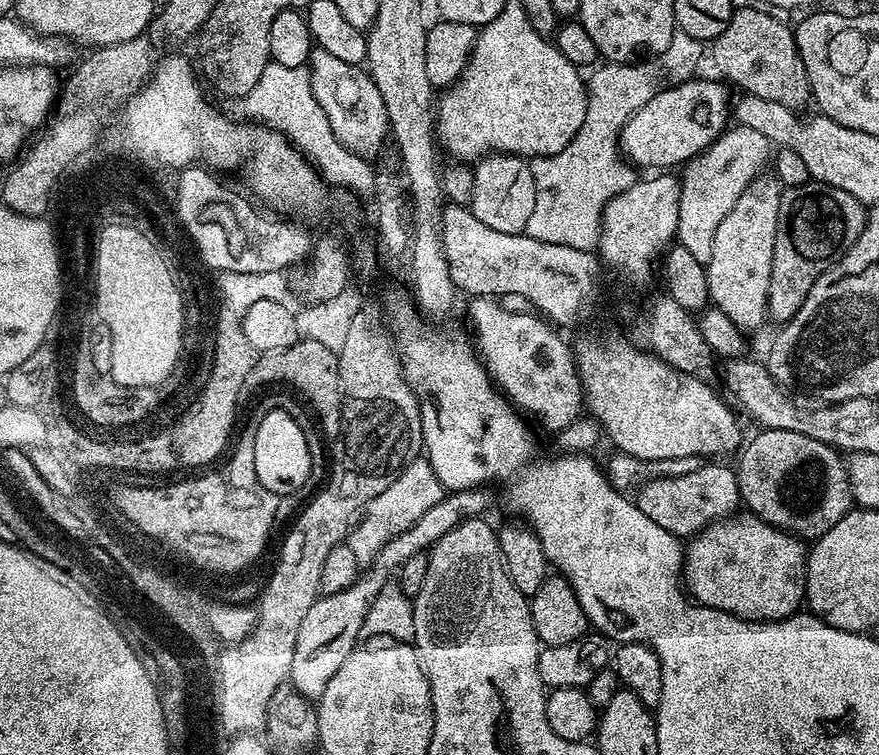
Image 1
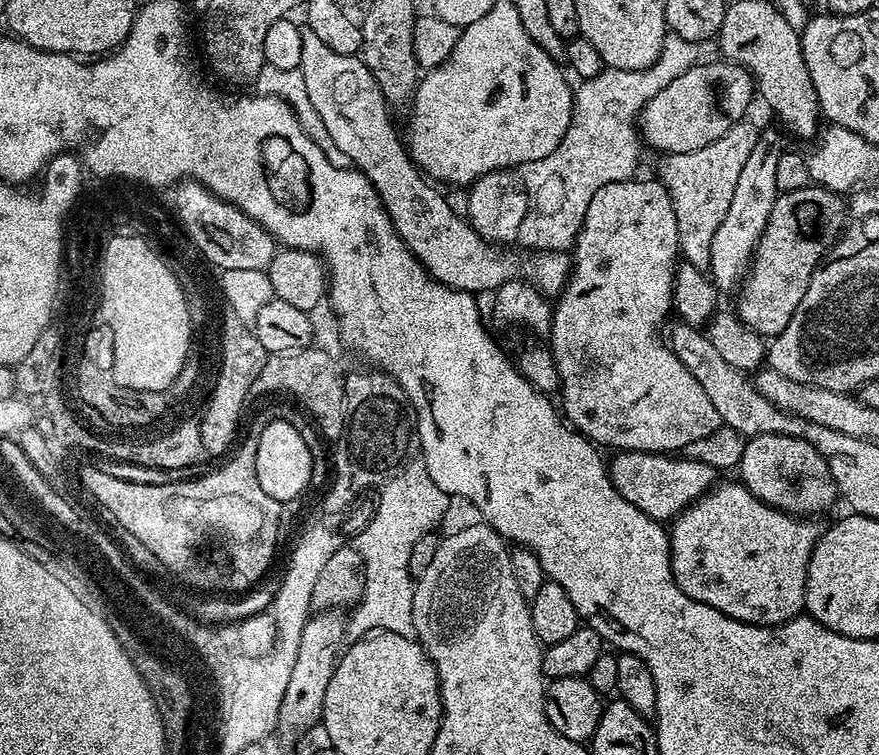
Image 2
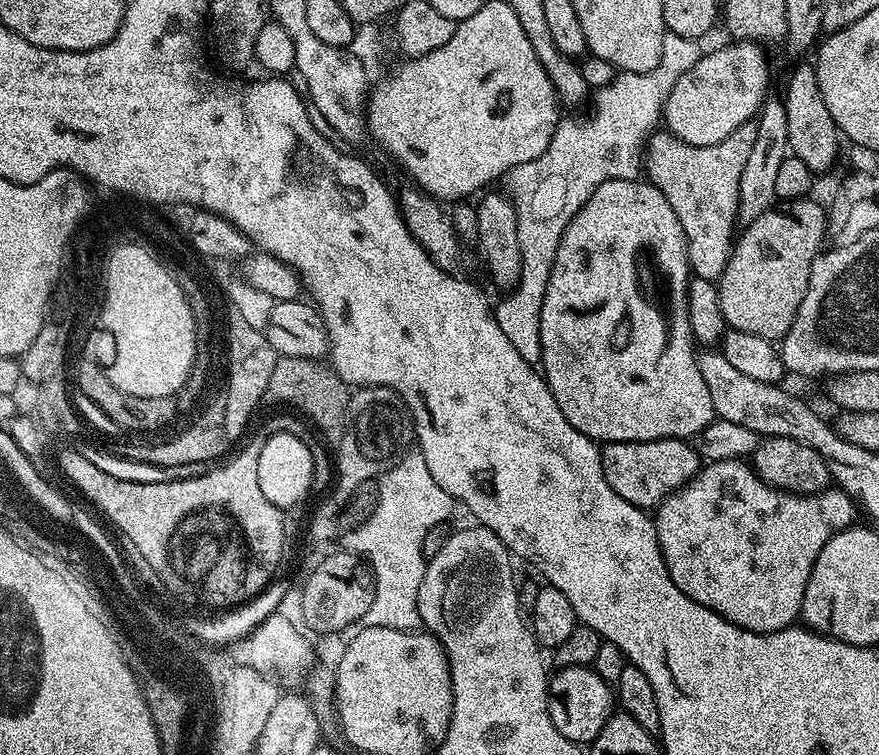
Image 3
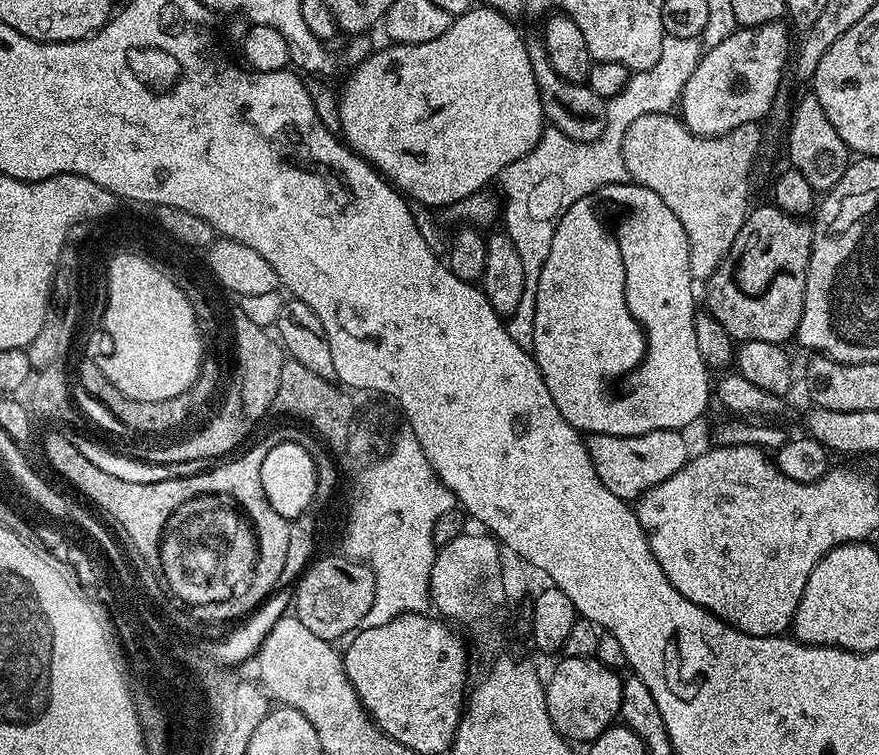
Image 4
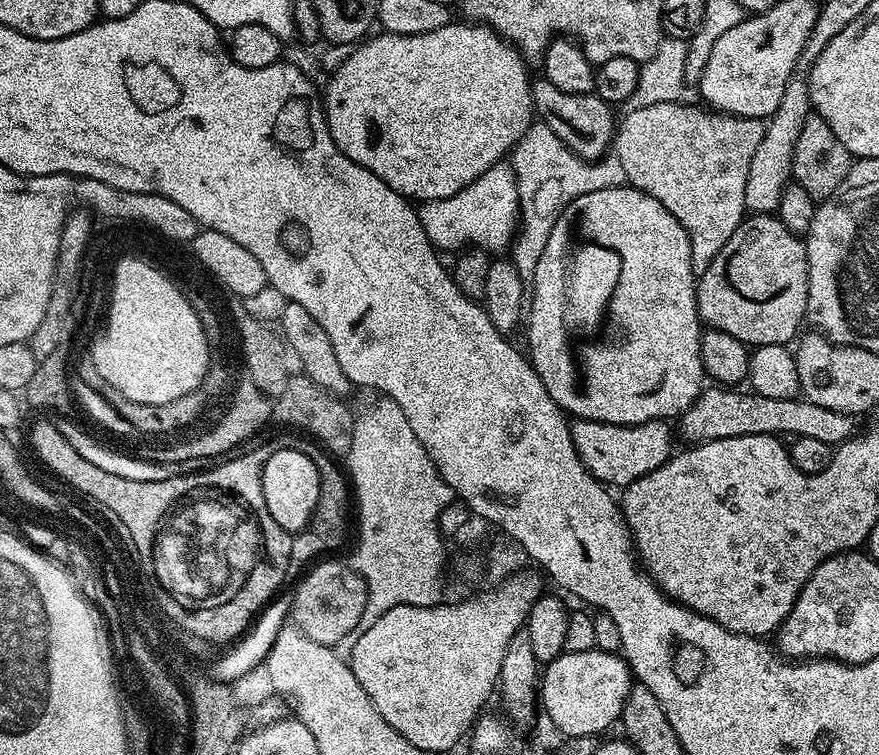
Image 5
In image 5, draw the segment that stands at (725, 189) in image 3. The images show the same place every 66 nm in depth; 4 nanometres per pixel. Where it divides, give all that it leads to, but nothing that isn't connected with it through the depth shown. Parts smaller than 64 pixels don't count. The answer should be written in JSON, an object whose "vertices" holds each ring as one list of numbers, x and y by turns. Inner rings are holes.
{"vertices":[[674,100,632,108,624,117,619,117,614,137,614,156,622,170,626,170,627,183,650,194,650,198,658,198,658,202,682,222,682,230,686,230,690,238,692,271,697,274,714,262,718,250,730,242,734,230,746,219,746,174,750,174,750,158,754,158,754,150,758,150,758,142,762,142,765,126,762,120,728,116,725,112,709,114,700,108]]}

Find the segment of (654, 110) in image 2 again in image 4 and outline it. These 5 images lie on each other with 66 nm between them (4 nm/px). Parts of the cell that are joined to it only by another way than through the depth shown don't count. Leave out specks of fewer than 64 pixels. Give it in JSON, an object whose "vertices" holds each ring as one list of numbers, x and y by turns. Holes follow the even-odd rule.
{"vertices":[[784,22,761,28,737,27,730,38,707,49,680,95,678,112,684,125,696,136,724,136,738,126,763,121,790,64,788,32,789,25]]}

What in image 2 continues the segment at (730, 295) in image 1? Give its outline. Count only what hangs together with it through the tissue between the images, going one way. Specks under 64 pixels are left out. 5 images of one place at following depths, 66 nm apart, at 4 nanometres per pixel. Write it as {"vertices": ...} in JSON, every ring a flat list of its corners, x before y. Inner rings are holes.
{"vertices":[[779,127,776,128,768,128,757,135,754,150,750,152,750,158,742,166,742,174,738,174,738,186,734,186,734,198,730,198,730,210,726,210,726,218,722,218,718,234,714,234,714,242,710,248,712,259,710,275,715,280,717,289,725,290,724,288,732,287,735,289,745,279,756,250,760,247,760,239,770,218,770,210,774,210,774,202,778,195,776,191,778,158,782,158,786,150,785,133]]}

